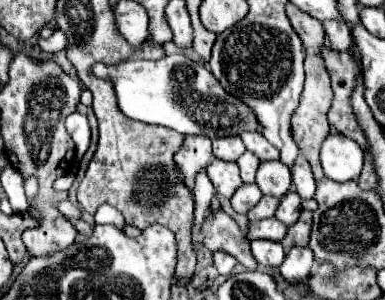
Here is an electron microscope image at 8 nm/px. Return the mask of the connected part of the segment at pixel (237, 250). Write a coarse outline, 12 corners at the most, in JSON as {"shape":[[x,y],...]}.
{"shape":[[208,208],[202,244],[232,254],[248,270],[258,266],[250,242],[224,210]]}

